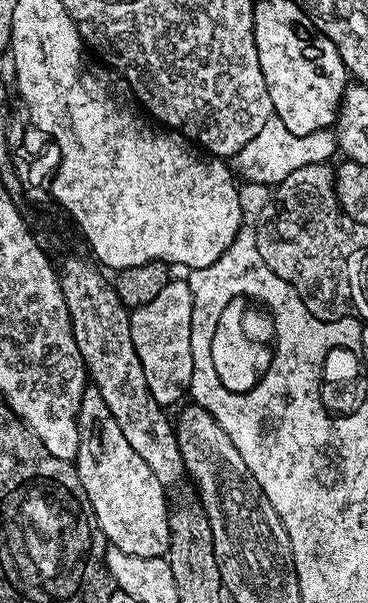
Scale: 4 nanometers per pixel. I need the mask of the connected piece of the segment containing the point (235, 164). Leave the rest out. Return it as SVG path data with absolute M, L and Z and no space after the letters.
M272 115L258 134L242 150L235 153L230 164L235 175L245 183L275 186L283 183L285 178L302 166L327 163L337 150L338 145L333 131L324 129L309 136L292 134L280 118Z

